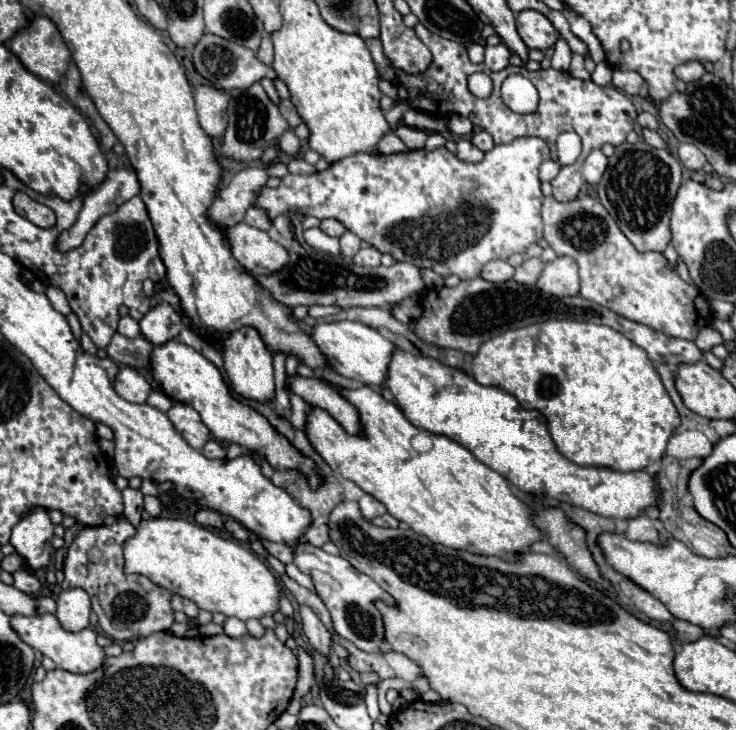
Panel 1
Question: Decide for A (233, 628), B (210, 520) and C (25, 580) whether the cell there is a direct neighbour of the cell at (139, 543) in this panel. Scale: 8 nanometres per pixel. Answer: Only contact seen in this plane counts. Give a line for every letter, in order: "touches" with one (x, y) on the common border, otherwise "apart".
A: touches (237, 618)
B: touches (209, 527)
C: apart

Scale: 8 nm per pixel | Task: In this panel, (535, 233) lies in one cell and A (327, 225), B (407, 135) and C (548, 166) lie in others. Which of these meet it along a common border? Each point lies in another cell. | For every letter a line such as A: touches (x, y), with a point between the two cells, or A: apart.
A: touches (337, 220)
B: touches (417, 148)
C: touches (539, 167)

